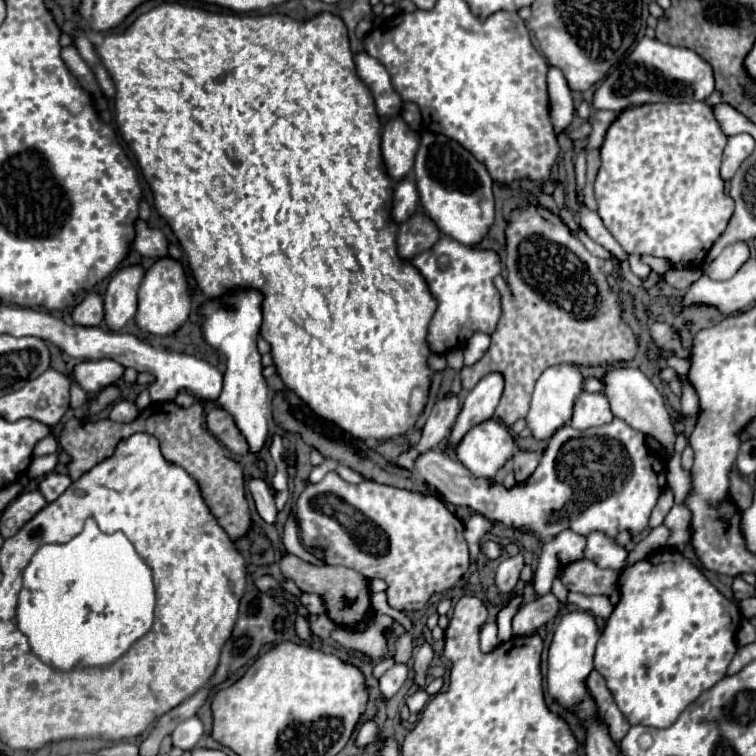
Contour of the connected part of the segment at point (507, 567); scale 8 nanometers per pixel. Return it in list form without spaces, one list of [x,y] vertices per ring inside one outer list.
[[[519,553],[519,555],[515,555],[515,557],[509,557],[509,559],[505,559],[505,561],[499,565],[495,583],[497,583],[497,587],[499,587],[503,593],[511,593],[511,591],[515,589],[523,565],[525,565],[523,553]]]

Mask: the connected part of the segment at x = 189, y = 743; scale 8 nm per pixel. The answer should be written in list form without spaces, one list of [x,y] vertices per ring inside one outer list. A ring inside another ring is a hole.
[[[193,717],[193,719],[179,723],[173,729],[171,741],[173,741],[173,747],[179,747],[185,751],[185,749],[193,749],[197,741],[201,739],[201,735],[203,735],[203,723],[199,721],[199,717]]]

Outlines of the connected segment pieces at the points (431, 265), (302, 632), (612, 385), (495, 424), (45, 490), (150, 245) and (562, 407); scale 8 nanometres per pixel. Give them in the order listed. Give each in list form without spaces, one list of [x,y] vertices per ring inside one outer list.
[[[443,235],[431,249],[413,257],[411,263],[425,277],[439,303],[427,335],[433,353],[445,355],[451,349],[463,347],[477,331],[493,335],[501,317],[501,295],[493,283],[493,279],[501,273],[501,259],[493,249],[463,245],[449,235]]]
[[[297,613],[297,619],[295,619],[295,631],[297,631],[297,637],[299,637],[301,641],[311,641],[311,639],[313,639],[309,621],[307,621],[301,613]]]
[[[615,367],[605,375],[603,381],[607,385],[605,395],[611,403],[614,417],[625,421],[633,429],[639,429],[645,435],[657,439],[667,453],[667,459],[671,459],[675,453],[677,433],[673,429],[673,423],[671,423],[671,417],[669,417],[669,411],[665,405],[665,397],[657,391],[657,387],[639,369],[631,369],[631,367]]]
[[[489,419],[475,425],[457,445],[457,459],[477,477],[493,479],[499,469],[513,457],[515,439],[507,425],[499,419]]]
[[[49,473],[49,475],[45,475],[43,481],[39,483],[39,491],[41,491],[43,497],[51,503],[51,501],[55,501],[69,485],[71,485],[71,477],[69,477],[69,475]]]
[[[137,219],[131,249],[141,253],[143,257],[165,257],[167,241],[159,229],[151,229],[143,219]]]
[[[559,363],[543,371],[543,375],[535,383],[533,399],[531,399],[531,409],[527,415],[527,427],[533,431],[535,439],[549,439],[553,431],[559,427],[567,425],[573,415],[573,407],[577,397],[583,391],[583,373],[579,371],[577,365],[571,363]]]

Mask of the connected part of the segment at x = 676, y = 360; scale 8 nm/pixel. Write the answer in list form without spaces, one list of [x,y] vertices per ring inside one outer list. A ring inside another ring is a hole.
[[[669,355],[669,357],[665,357],[667,359],[667,363],[669,363],[669,367],[673,367],[683,379],[685,379],[685,383],[689,381],[687,379],[687,373],[689,373],[689,361],[687,359],[681,359],[681,357],[675,357],[675,355]]]

